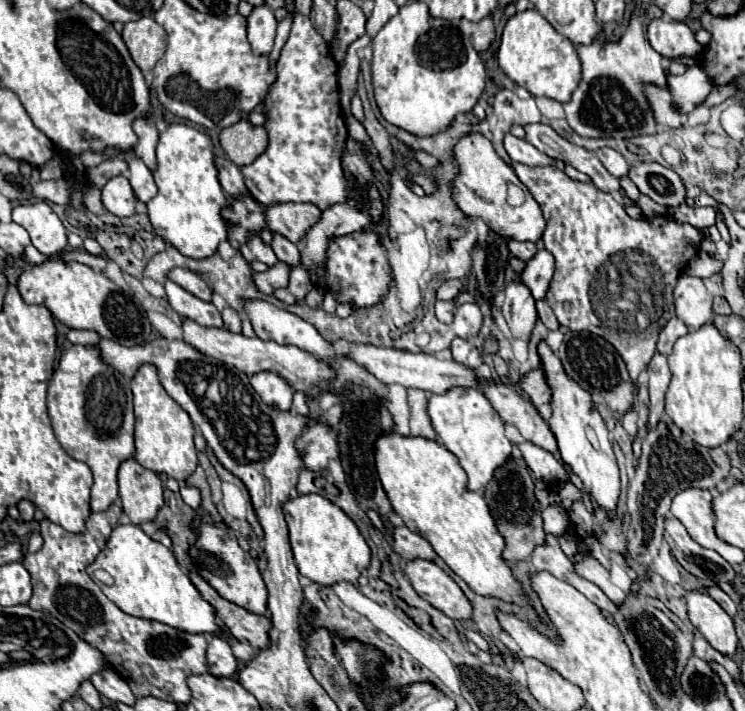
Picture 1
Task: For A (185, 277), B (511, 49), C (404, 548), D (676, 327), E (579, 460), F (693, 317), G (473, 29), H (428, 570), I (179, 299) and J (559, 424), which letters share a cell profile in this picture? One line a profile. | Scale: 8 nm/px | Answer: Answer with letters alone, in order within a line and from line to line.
A
B
C
D
E J
F
G
H
I

